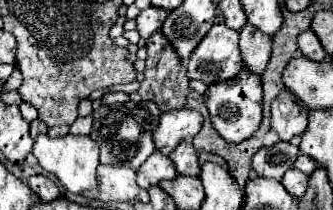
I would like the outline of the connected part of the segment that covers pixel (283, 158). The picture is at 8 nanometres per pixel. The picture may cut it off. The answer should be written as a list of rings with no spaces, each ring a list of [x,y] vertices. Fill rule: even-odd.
[[[277,142],[271,148],[261,148],[253,156],[253,170],[263,178],[281,180],[299,156],[299,148],[291,142]]]

